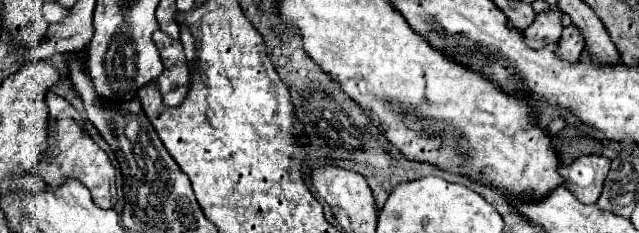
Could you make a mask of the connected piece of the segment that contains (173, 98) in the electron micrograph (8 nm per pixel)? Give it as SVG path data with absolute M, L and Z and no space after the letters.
M156 31L152 39L165 65L163 75L157 79L157 87L163 95L163 103L169 107L177 107L189 93L189 71L183 45L181 41L175 41L161 31Z

